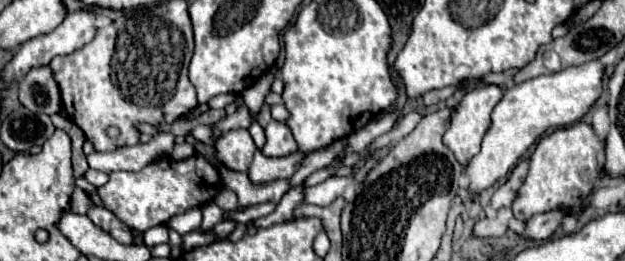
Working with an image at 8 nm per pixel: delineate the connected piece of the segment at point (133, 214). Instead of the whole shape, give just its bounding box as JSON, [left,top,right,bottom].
[97,155,219,231]

